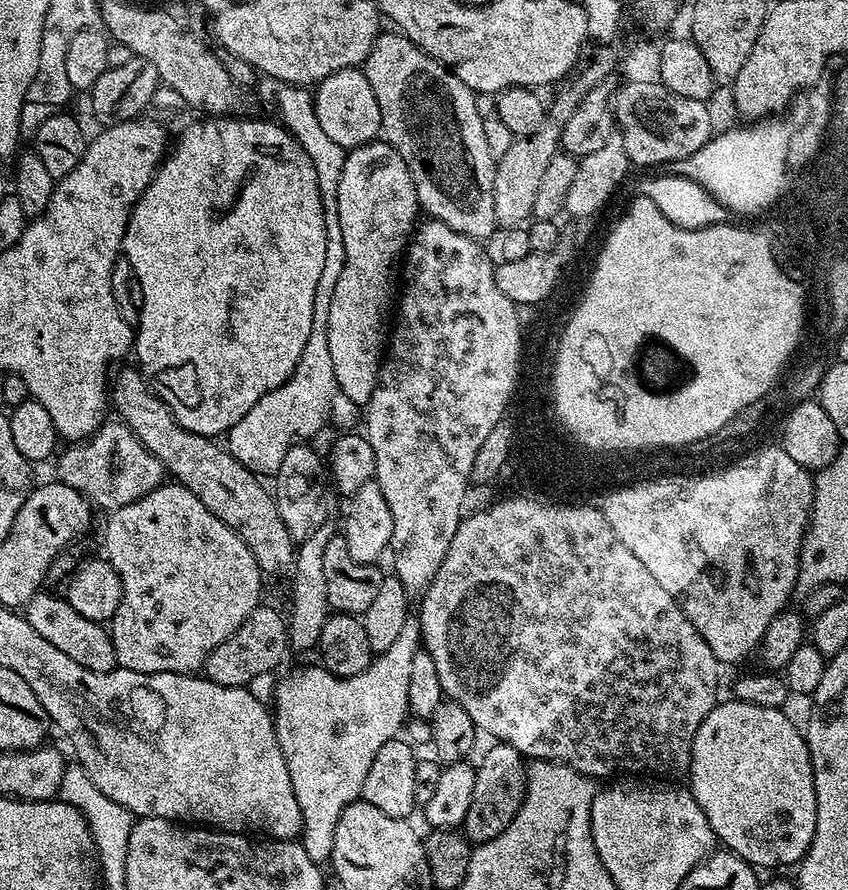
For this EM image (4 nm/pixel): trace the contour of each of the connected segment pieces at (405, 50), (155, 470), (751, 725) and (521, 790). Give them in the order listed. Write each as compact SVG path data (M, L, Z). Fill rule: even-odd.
M381 31L376 37L370 54L362 65L362 70L378 98L380 127L383 139L398 154L412 175L416 187L416 197L421 209L433 220L446 222L452 230L466 234L481 242L487 241L492 231L497 231L494 214L494 174L497 157L486 146L486 134L482 131L482 118L478 118L477 93L459 80L444 64L439 64L430 54L426 54L414 42L407 40L399 31Z
M105 422L88 439L73 443L55 461L59 483L78 490L97 509L115 510L150 494L165 483L166 473L162 462L138 442L138 438L123 422Z
M728 698L728 701L717 703L716 707L706 714L702 726L698 726L698 734L694 734L692 743L692 765L688 767L687 775L692 776L690 791L692 797L698 802L702 814L706 814L706 822L714 830L717 841L727 851L736 856L741 856L747 864L755 866L757 869L780 868L783 864L799 865L808 852L810 842L814 838L816 829L816 791L814 790L814 778L812 772L812 759L808 753L808 741L805 733L786 714L787 711L779 708L767 708L766 706L752 705L750 702Z
M496 742L491 746L493 748L485 750L480 764L475 765L474 795L470 797L470 806L462 825L464 837L473 846L498 838L498 834L502 834L502 830L506 830L506 826L514 822L524 801L524 793L528 791L525 757L509 744Z

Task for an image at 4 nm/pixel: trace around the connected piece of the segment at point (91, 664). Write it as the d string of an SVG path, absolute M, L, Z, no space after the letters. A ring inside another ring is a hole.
M41 590L28 599L22 612L27 616L30 626L34 626L34 630L38 630L38 634L42 634L42 638L46 638L50 646L58 646L58 650L74 658L78 666L86 666L86 670L95 672L112 672L117 667L109 629L103 623L82 618L82 614L78 614L78 610L74 610L74 606L70 606L67 599Z

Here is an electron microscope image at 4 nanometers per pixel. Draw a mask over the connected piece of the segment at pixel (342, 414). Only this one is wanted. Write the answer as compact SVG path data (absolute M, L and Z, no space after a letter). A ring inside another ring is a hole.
M332 216L332 220L326 222L326 259L322 265L322 275L318 277L318 290L314 290L314 318L312 333L310 338L306 338L306 350L302 350L302 358L298 358L298 366L287 382L258 398L250 414L246 414L242 422L226 433L228 453L261 477L275 477L278 466L282 466L282 458L286 458L286 450L295 444L311 441L311 436L318 435L327 426L328 420L337 424L340 430L351 429L355 420L357 423L357 404L342 394L338 378L334 378L334 362L330 362L330 346L325 331L330 314L330 298L334 298L334 282L338 282L341 276L342 266L346 266L342 222L338 222L338 216Z

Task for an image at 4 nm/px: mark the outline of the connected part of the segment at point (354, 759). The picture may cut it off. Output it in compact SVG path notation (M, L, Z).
M409 612L402 626L402 634L398 634L398 638L385 652L381 652L373 658L370 666L366 666L366 670L362 670L362 674L335 676L330 674L330 670L326 670L322 666L315 666L316 668L300 668L297 672L290 673L289 676L283 677L281 675L277 679L276 691L270 703L272 724L276 727L278 746L282 750L282 758L286 758L286 770L290 770L290 786L294 786L294 798L298 800L298 810L301 811L302 843L306 854L310 856L315 864L323 865L325 862L331 861L332 847L334 846L334 829L338 826L338 818L342 816L342 810L346 810L346 806L350 806L354 801L361 799L364 783L366 782L366 774L370 774L370 762L374 762L378 750L382 750L382 746L386 746L386 742L395 740L401 735L402 729L409 719L410 662L413 660L416 651L421 647L421 644L421 620L417 613Z

